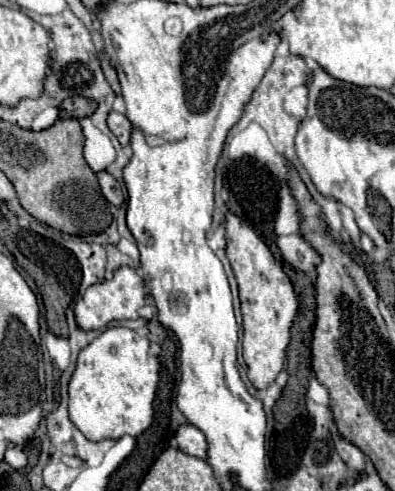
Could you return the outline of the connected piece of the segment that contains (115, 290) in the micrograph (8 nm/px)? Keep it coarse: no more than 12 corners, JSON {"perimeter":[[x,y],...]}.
{"perimeter":[[133,267],[95,283],[75,305],[83,331],[139,319],[147,285]]}

